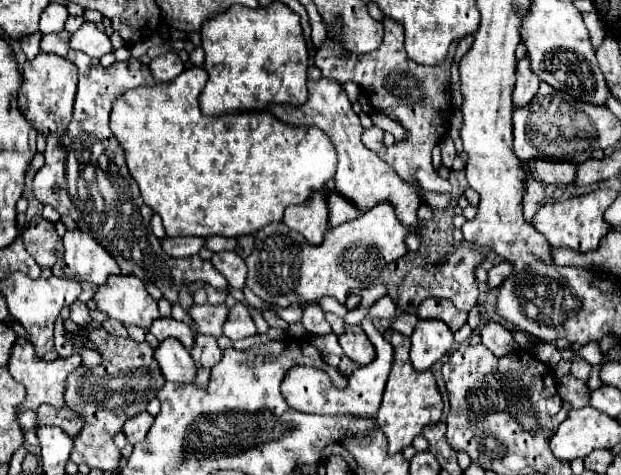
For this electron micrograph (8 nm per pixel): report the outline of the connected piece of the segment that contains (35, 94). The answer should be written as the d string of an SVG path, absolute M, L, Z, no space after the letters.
M38 53L32 61L24 63L22 87L18 93L18 107L22 115L32 123L36 133L46 135L46 137L66 133L70 119L72 119L76 85L78 85L76 65L64 57L56 57L50 53Z

